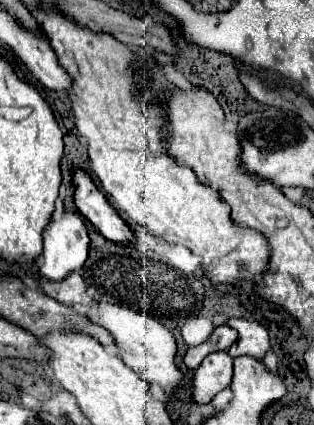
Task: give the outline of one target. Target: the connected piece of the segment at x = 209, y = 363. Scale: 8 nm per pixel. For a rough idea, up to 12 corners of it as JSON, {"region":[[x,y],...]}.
{"region":[[227,350],[209,354],[195,370],[193,400],[211,402],[233,380]]}

